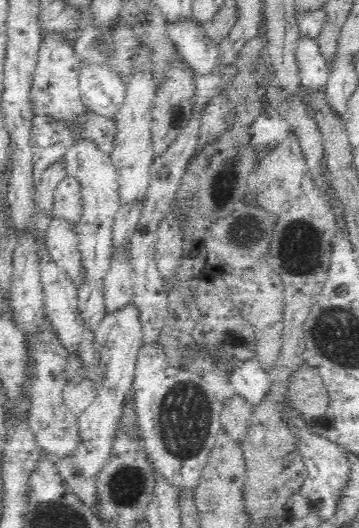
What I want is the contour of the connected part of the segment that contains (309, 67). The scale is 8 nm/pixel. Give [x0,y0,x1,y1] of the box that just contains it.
[295,35,331,90]

